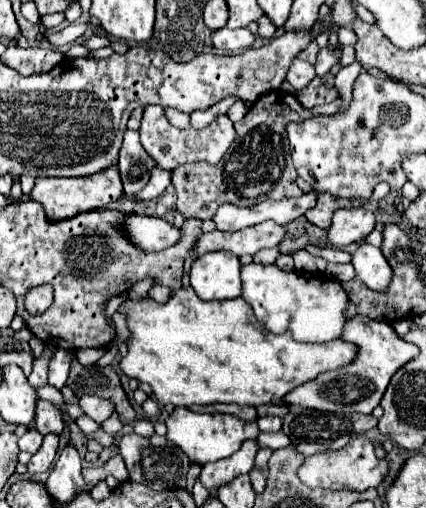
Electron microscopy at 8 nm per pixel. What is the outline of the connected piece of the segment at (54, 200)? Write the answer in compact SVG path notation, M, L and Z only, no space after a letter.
M116 166L98 172L96 176L84 176L84 178L36 178L34 188L30 192L30 200L40 202L44 206L46 218L56 220L68 220L76 214L90 212L104 208L110 202L116 202L122 196L122 182L120 174L116 172Z

